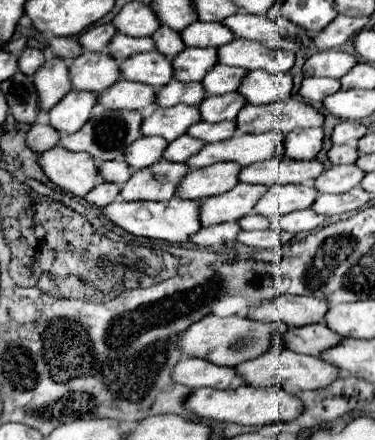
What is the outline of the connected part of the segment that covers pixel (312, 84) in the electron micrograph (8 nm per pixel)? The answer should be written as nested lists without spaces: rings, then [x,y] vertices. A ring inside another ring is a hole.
[[[304,78],[300,94],[310,102],[322,102],[324,96],[330,96],[332,92],[340,90],[340,80],[328,80],[328,78]]]

